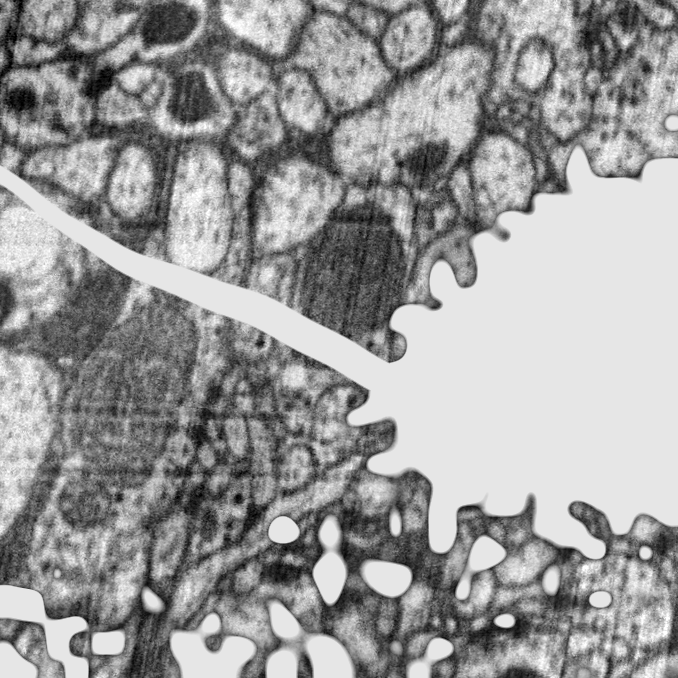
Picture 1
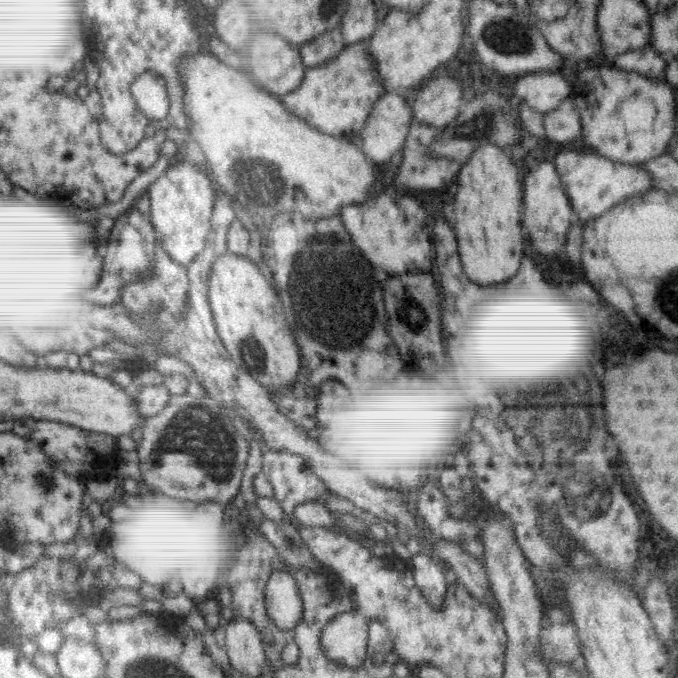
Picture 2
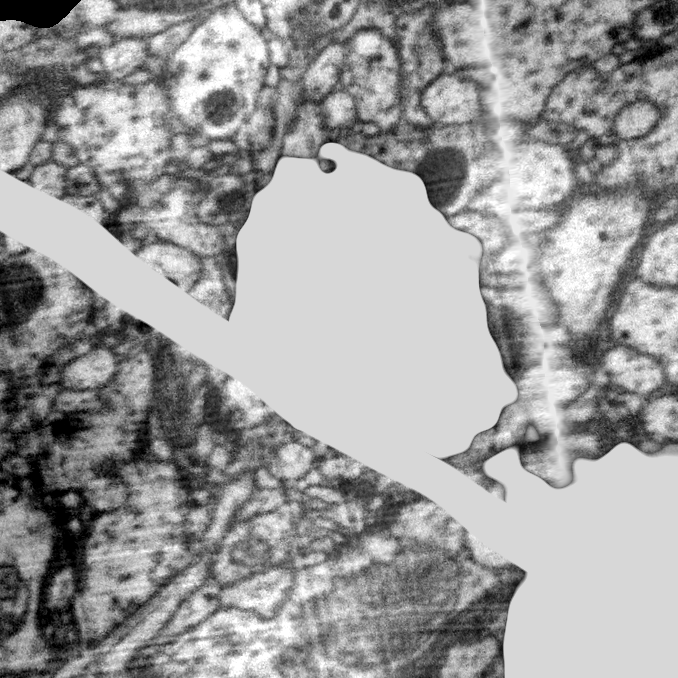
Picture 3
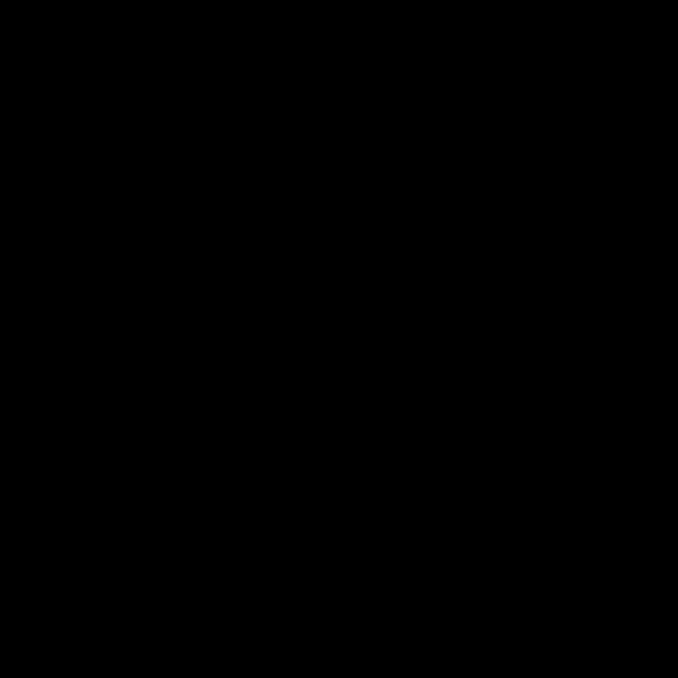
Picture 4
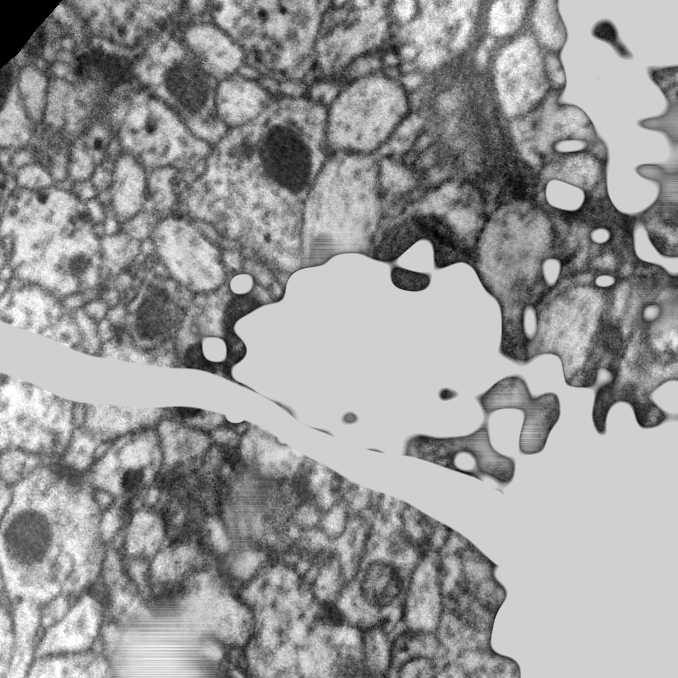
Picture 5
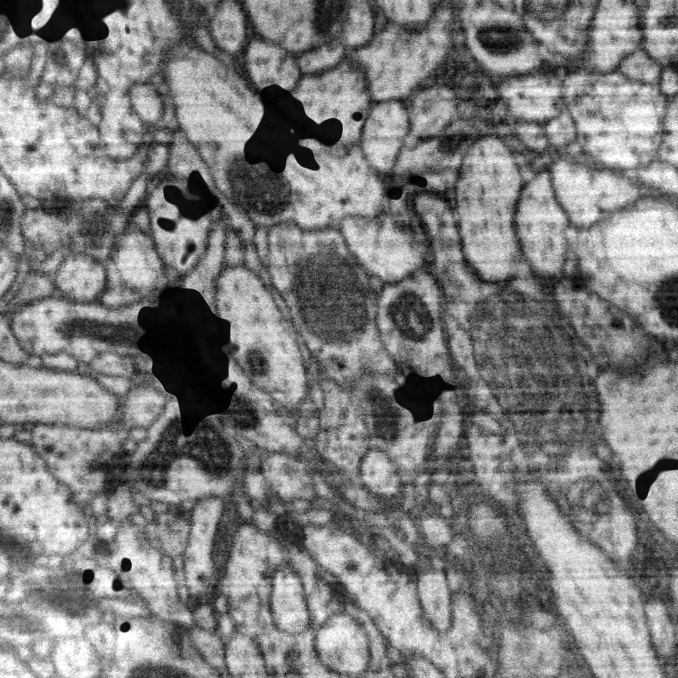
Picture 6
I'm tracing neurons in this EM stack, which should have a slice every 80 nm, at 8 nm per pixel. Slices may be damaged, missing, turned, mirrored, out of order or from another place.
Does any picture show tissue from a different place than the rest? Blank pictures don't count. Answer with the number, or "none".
none

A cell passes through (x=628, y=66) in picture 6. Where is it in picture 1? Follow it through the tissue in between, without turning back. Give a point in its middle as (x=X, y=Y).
(x=26, y=52)

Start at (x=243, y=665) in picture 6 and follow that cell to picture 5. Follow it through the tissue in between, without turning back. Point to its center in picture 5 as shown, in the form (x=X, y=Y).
(x=145, y=536)

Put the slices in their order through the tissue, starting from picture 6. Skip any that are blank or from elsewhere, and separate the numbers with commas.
6, 2, 1, 3, 5

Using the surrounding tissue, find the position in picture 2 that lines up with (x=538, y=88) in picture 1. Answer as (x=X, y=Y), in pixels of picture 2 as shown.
(x=149, y=107)

